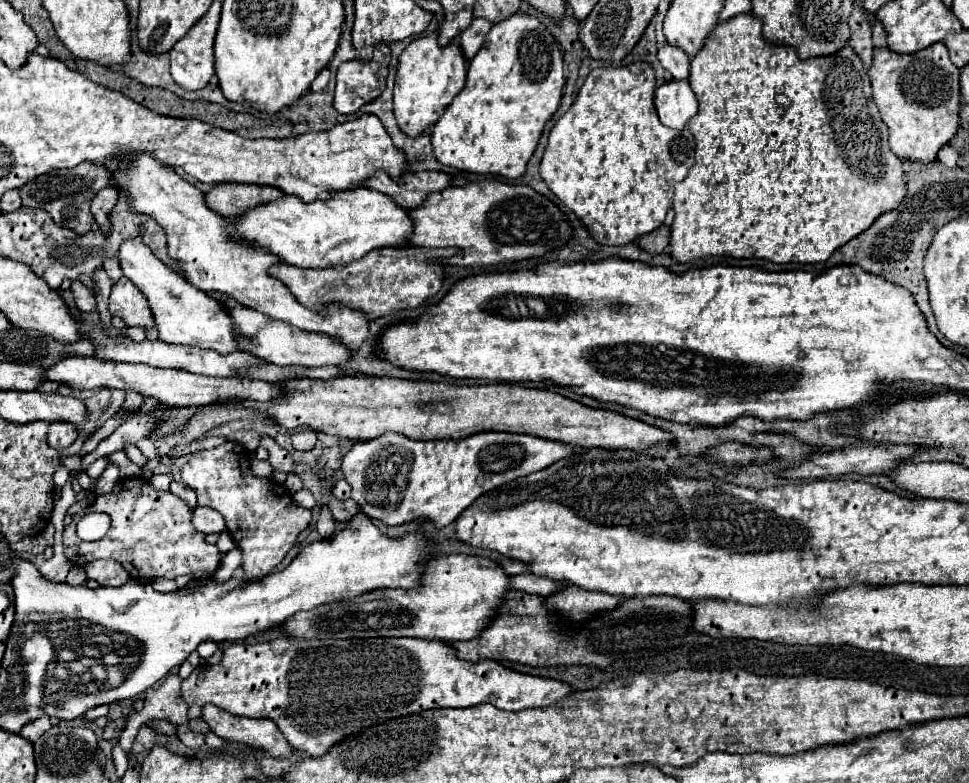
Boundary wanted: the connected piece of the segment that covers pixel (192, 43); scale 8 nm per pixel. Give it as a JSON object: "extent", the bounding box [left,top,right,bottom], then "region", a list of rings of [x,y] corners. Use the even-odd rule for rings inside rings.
{"extent":[170,1,220,91],"region":[[[214,1],[212,7],[208,9],[206,17],[202,17],[188,33],[186,37],[182,37],[174,49],[170,51],[170,61],[172,61],[172,77],[174,81],[182,87],[182,89],[188,89],[188,91],[198,91],[202,87],[208,85],[208,81],[212,79],[214,75],[214,51],[212,51],[212,45],[214,45],[214,35],[216,35],[216,29],[218,29],[218,21],[220,21],[220,3]]]}

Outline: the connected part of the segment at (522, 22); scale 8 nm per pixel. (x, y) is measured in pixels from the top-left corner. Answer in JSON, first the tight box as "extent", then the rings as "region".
{"extent":[432,13,566,179],"region":[[[516,13],[510,19],[492,25],[490,33],[484,39],[484,47],[468,63],[464,89],[454,97],[454,101],[446,107],[442,119],[432,129],[436,159],[442,165],[450,165],[468,173],[490,173],[506,179],[518,179],[526,171],[526,163],[540,141],[546,121],[560,107],[564,83],[566,81],[560,45],[536,17]]]}

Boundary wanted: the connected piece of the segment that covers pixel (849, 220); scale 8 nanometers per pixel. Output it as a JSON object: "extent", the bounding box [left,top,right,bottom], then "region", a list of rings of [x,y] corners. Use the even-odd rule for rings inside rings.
{"extent":[670,15,906,263],"region":[[[738,15],[732,21],[722,21],[706,41],[704,49],[692,57],[688,83],[700,103],[698,113],[688,121],[688,129],[696,141],[696,163],[688,177],[674,185],[674,223],[670,227],[670,257],[676,263],[688,263],[692,259],[728,255],[736,259],[768,259],[774,263],[824,263],[830,255],[846,245],[846,241],[864,233],[882,213],[896,209],[906,197],[906,181],[902,161],[892,153],[888,145],[888,129],[880,119],[878,107],[872,101],[870,79],[866,67],[856,53],[846,45],[836,55],[800,61],[796,49],[784,45],[766,45],[762,39],[762,21],[754,15]]]}

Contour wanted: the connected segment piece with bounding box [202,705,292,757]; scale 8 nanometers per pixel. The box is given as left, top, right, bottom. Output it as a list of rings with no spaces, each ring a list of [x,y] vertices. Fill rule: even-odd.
[[[204,705],[202,719],[212,729],[212,733],[226,741],[238,741],[264,749],[272,757],[288,757],[292,753],[292,747],[270,719],[238,717],[218,709],[216,705]]]

